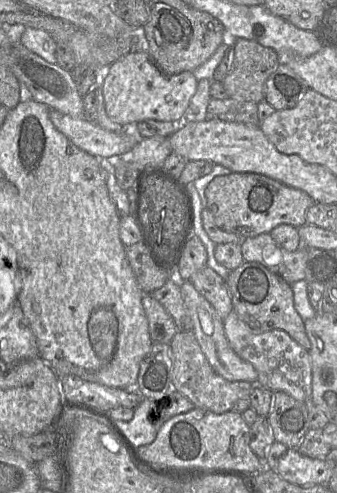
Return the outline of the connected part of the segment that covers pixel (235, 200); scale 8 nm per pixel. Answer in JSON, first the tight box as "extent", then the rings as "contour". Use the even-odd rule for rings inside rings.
{"extent":[205,173,315,239],"contour":[[[257,173],[216,176],[208,183],[205,196],[215,224],[240,239],[270,233],[280,224],[299,228],[306,224],[306,212],[315,203],[306,192]]]}

